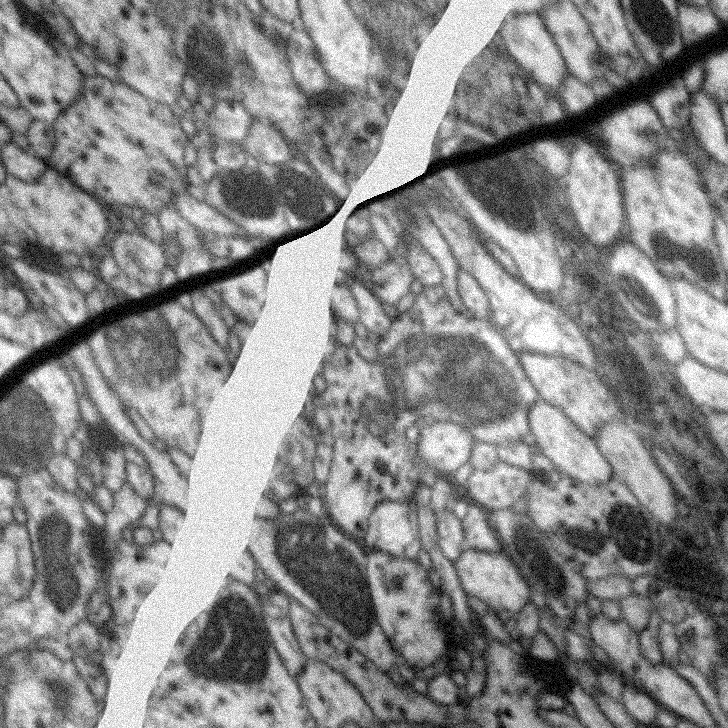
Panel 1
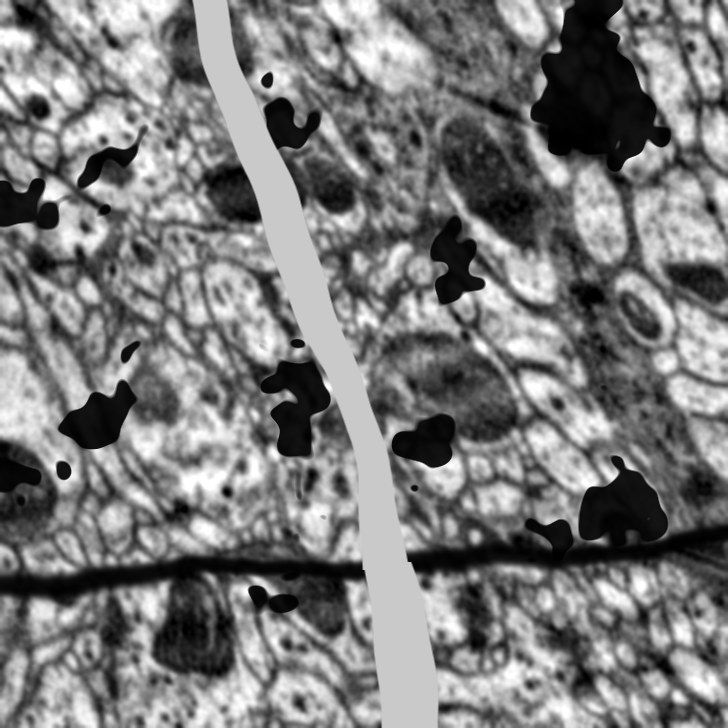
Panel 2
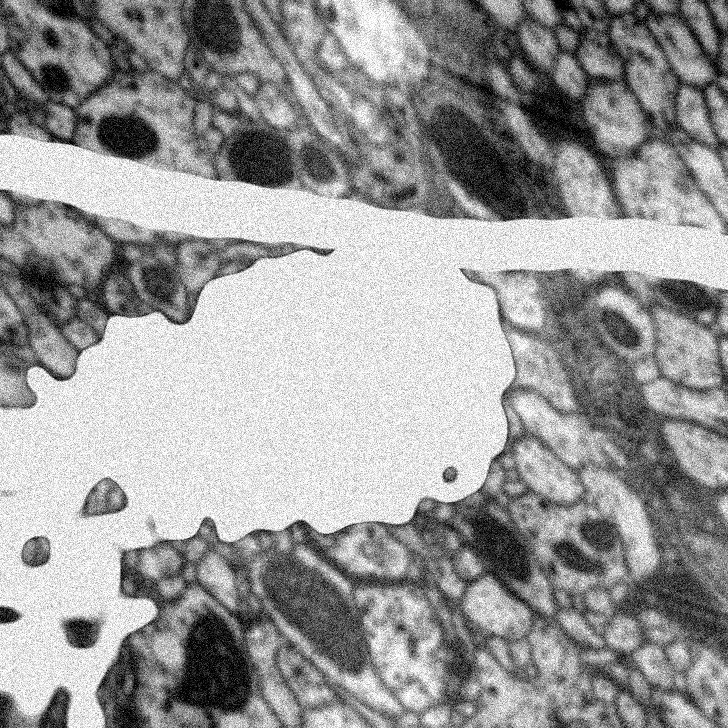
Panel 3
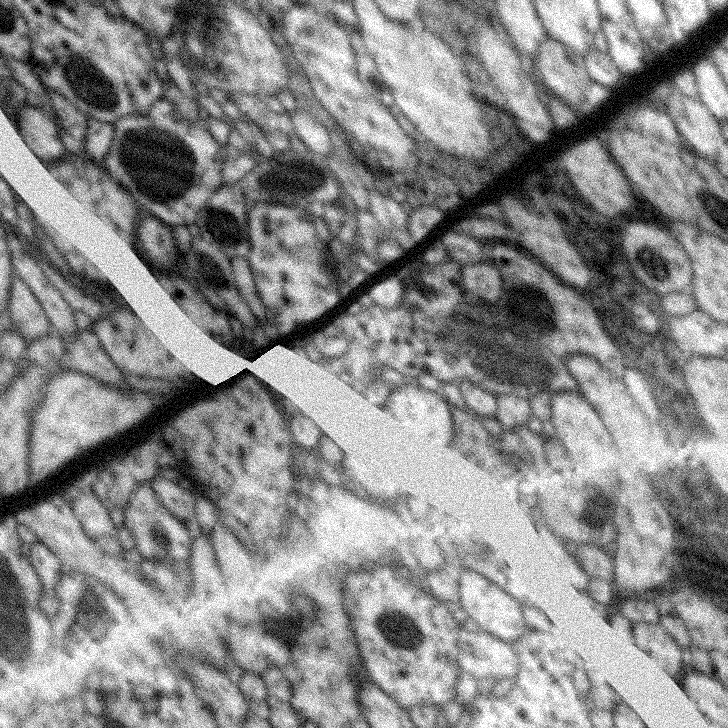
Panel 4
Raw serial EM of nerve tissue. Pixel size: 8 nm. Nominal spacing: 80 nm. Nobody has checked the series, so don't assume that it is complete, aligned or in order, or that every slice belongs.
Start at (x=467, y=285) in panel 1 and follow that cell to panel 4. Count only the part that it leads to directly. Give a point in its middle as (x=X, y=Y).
(x=483, y=280)

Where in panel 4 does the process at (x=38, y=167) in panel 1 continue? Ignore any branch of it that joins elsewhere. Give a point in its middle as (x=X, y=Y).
(x=39, y=138)

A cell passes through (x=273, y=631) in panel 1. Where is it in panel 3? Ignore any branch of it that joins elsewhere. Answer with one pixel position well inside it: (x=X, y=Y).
(x=261, y=639)

